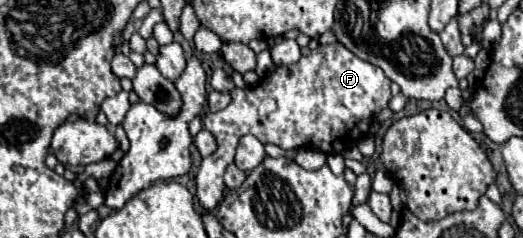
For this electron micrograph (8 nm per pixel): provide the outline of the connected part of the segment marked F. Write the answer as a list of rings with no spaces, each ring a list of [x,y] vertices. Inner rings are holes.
[[[328,43],[310,51],[298,63],[288,67],[276,67],[274,73],[260,79],[256,85],[246,89],[234,87],[230,91],[232,103],[216,113],[204,115],[204,129],[208,129],[218,149],[202,159],[196,175],[198,199],[204,211],[214,211],[224,193],[222,175],[234,161],[240,137],[254,135],[260,143],[274,143],[280,149],[316,149],[326,155],[344,153],[354,147],[370,129],[374,115],[388,107],[390,79],[372,63],[356,59],[344,45]],[[272,99],[276,109],[262,109],[262,103]]]

